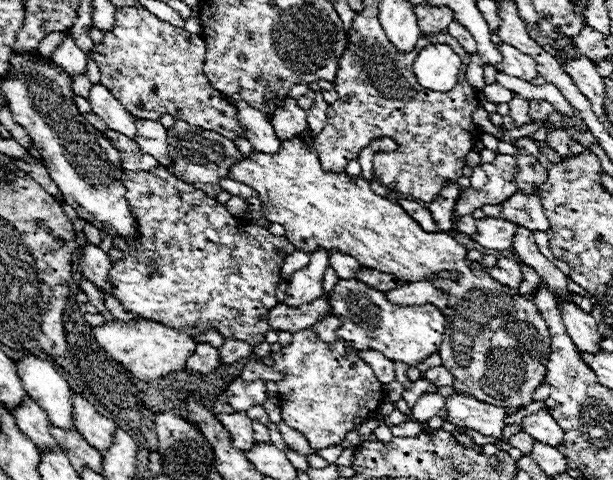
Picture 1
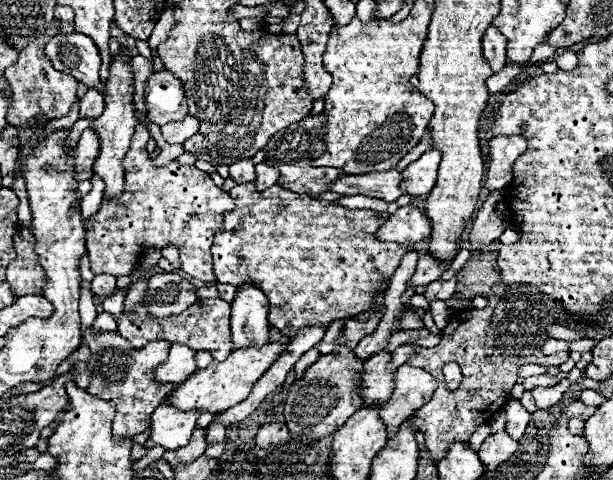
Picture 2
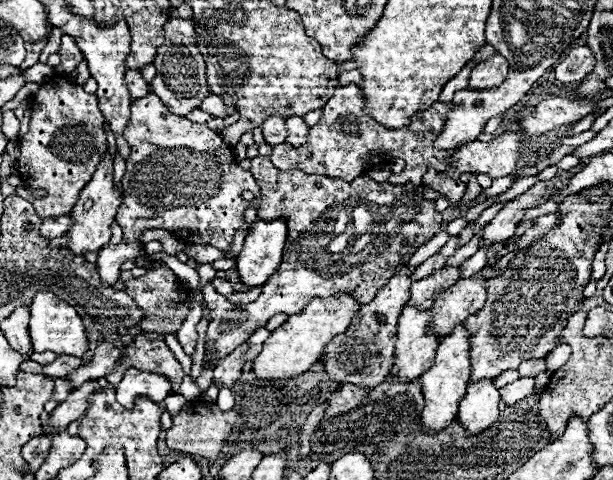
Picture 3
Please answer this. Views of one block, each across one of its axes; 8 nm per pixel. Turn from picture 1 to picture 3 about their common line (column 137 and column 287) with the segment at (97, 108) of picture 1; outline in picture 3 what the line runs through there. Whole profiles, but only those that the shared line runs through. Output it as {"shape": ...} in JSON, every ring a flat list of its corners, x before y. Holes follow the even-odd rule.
{"shape":[[270,116,264,120,262,124,262,136,264,136,264,142,270,144,270,146,276,146,280,142,286,140,288,132,286,132,286,118,282,116]]}

